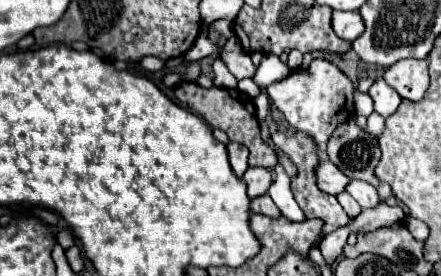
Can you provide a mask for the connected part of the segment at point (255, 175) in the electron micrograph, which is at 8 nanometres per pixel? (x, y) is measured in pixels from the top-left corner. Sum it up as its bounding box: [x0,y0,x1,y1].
[243,167,271,199]

